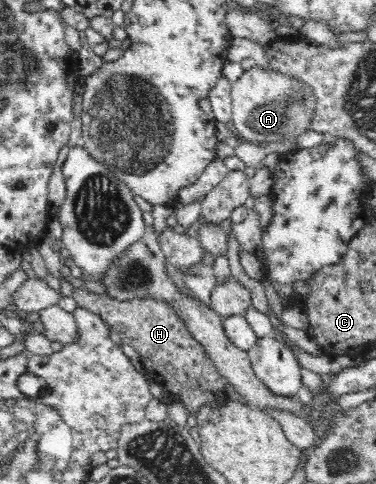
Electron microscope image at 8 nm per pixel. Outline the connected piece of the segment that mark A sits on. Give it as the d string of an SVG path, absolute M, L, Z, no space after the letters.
M253 66L244 71L237 82L232 83L232 117L235 130L244 142L276 142L282 138L300 136L310 127L310 118L315 106L315 97L309 86L283 76L280 71L263 70Z

